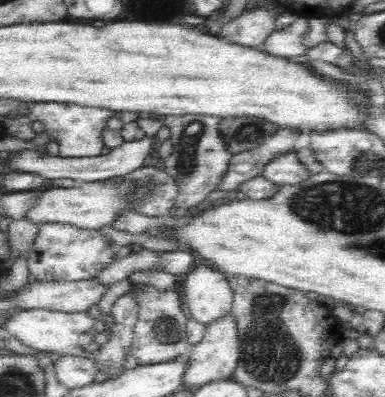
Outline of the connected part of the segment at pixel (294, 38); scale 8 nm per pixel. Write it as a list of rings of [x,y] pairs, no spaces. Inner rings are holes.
[[[298,16],[288,27],[272,32],[262,48],[266,53],[282,59],[305,55],[307,50],[303,47],[303,38],[308,28],[308,19]]]

